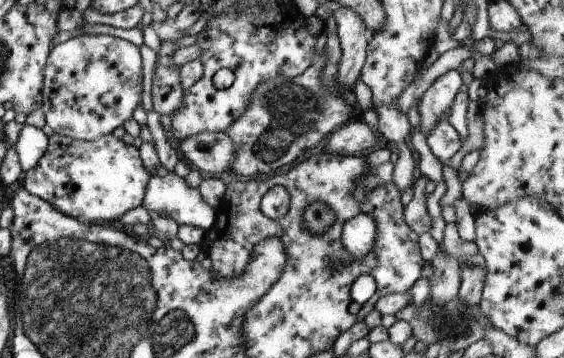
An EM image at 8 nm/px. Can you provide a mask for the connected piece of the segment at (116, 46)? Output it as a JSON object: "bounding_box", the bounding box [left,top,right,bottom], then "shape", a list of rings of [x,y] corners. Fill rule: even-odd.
{"bounding_box":[40,35,142,141],"shape":[[[78,35],[50,49],[42,71],[40,109],[54,134],[94,141],[111,134],[140,104],[142,71],[138,46],[110,35]]]}

